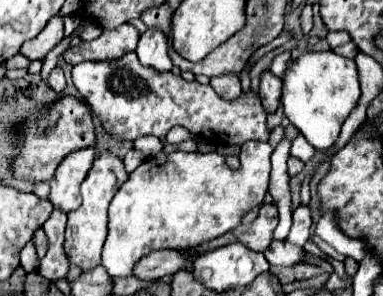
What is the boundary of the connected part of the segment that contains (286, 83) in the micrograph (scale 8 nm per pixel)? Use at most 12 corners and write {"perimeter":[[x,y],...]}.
{"perimeter":[[301,54],[285,72],[285,116],[319,150],[357,106],[355,60]]}

